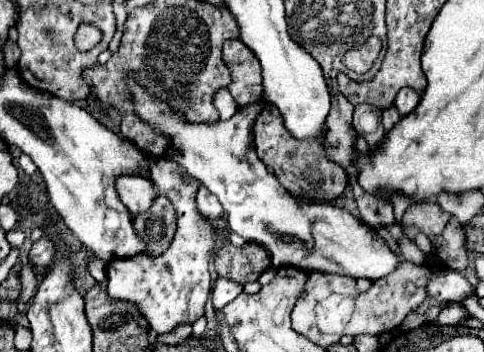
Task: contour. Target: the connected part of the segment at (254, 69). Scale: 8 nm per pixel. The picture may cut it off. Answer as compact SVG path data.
M234 39L224 43L222 59L232 71L232 83L228 89L238 107L262 101L262 67L254 53L250 53L240 39Z

